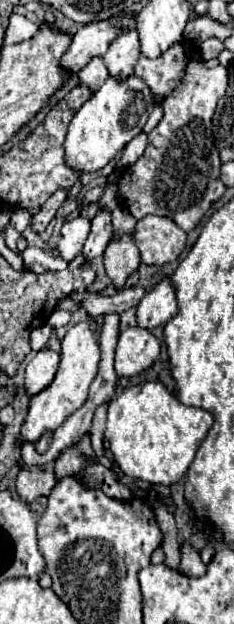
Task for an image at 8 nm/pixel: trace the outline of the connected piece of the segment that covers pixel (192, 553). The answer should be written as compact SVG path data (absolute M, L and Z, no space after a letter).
M185 541L179 551L181 551L179 571L185 575L191 575L191 577L201 577L201 573L205 573L205 563L201 561L197 549L189 541Z

